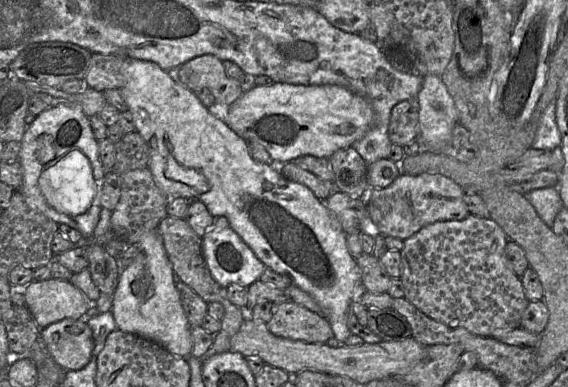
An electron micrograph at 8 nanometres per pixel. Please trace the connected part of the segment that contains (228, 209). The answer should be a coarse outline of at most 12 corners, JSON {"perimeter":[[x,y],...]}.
{"perimeter":[[152,62],[119,89],[168,200],[200,200],[342,343],[362,275],[306,186]]}

